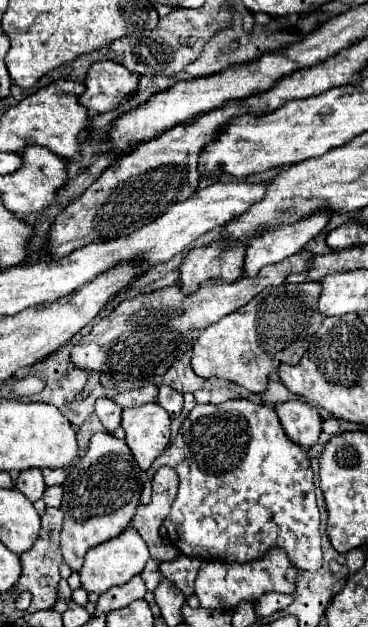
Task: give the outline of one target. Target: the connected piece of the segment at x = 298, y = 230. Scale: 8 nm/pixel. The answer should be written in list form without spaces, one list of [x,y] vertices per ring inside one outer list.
[[[322,209],[322,213],[314,213],[314,217],[306,217],[294,225],[258,233],[258,237],[254,237],[246,249],[244,275],[256,275],[264,265],[284,261],[286,257],[302,251],[304,245],[328,225],[328,221],[330,213]]]

